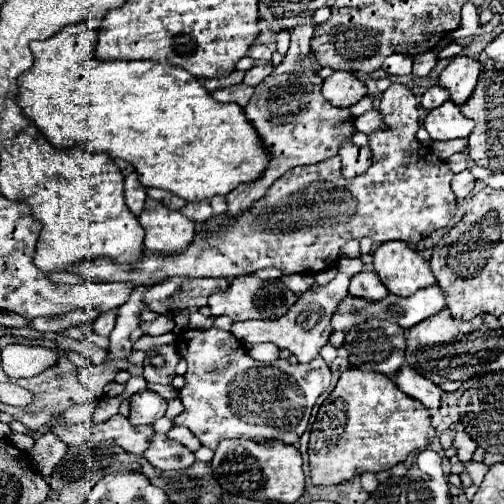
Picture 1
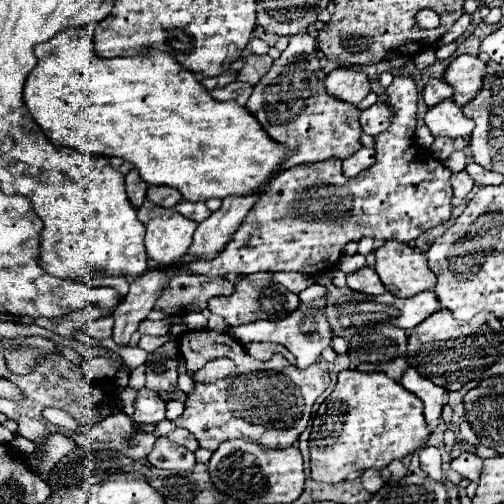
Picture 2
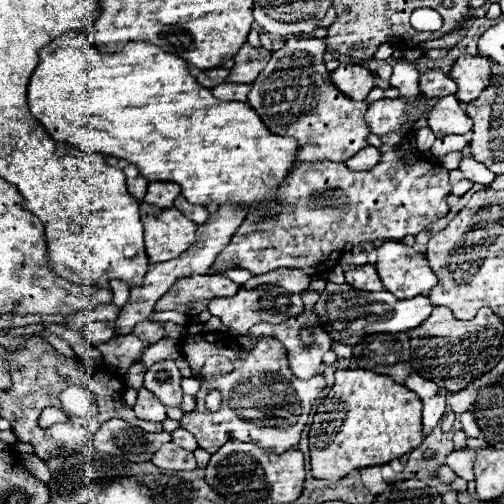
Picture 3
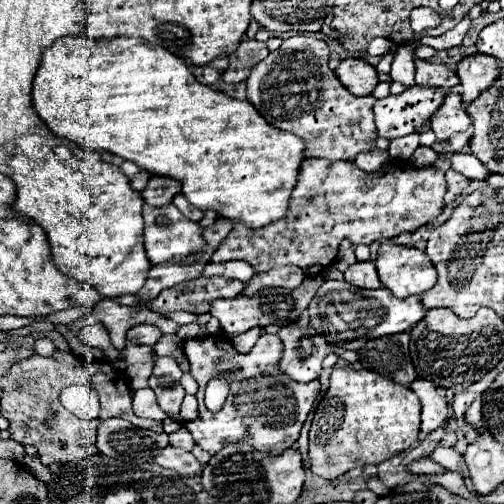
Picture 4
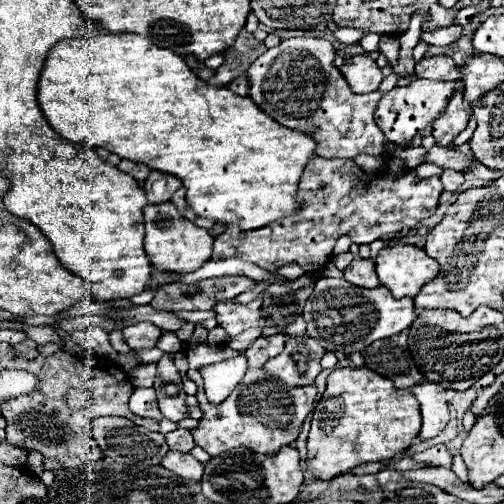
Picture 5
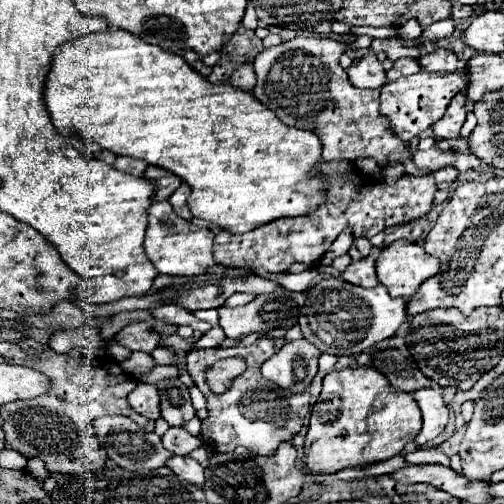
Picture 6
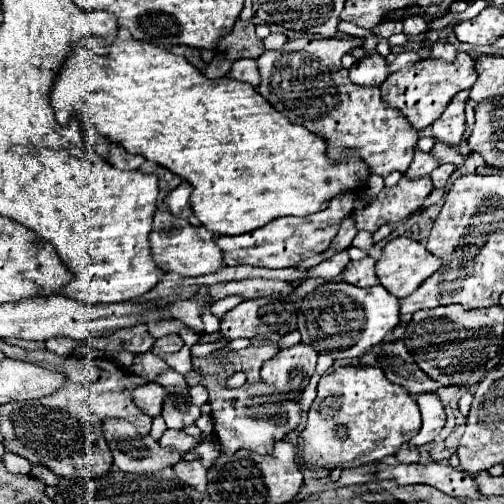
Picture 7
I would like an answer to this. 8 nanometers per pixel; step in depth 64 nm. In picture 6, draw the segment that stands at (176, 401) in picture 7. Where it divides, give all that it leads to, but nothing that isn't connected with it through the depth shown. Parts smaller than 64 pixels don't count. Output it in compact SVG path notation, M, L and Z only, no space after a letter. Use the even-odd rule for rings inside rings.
M166 380L164 384L156 384L160 388L160 410L162 410L162 418L170 424L170 426L184 426L188 420L196 418L196 410L190 402L190 392L188 388L180 382L180 380Z

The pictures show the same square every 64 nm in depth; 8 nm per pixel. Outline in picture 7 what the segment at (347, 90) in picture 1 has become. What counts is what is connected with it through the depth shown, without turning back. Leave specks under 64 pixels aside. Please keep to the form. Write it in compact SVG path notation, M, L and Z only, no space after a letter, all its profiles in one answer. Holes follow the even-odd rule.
M378 52L364 56L350 68L350 80L360 86L380 86L390 74L390 66Z

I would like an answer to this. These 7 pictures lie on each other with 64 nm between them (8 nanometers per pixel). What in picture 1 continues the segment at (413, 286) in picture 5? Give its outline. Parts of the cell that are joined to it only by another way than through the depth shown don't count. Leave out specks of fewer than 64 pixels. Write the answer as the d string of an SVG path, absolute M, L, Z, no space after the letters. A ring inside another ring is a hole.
M392 240L388 244L380 244L372 256L376 274L388 292L396 296L406 298L422 288L436 284L428 260L420 258L420 254L404 242Z

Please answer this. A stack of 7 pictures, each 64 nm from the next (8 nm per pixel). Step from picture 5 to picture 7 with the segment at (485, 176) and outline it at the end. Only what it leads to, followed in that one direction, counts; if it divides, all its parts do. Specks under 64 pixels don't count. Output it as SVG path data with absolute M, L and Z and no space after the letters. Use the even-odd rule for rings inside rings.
M438 141L435 142L430 153L433 154L441 164L451 163L456 167L460 167L465 161L463 154L456 151L454 147Z

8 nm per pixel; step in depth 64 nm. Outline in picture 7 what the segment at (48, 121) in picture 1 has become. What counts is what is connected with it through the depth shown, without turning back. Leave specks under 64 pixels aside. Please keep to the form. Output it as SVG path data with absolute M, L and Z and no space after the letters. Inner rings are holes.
M88 36L78 42L52 88L56 120L66 124L70 116L80 114L84 128L100 132L110 138L110 142L118 142L128 152L142 154L146 160L190 182L196 190L190 198L196 218L218 236L252 232L280 216L310 216L324 210L334 196L364 188L368 180L370 168L354 150L348 148L340 158L332 158L328 154L328 140L300 124L292 124L246 82L228 76L210 80L186 62L184 56L176 56L158 46L140 44L132 36L112 42L106 64L108 68L104 70L104 40Z

